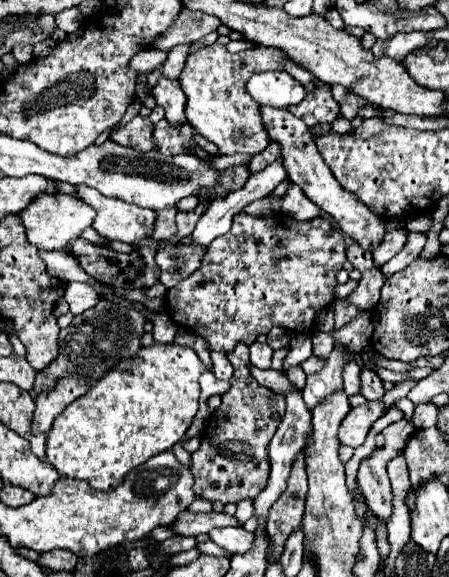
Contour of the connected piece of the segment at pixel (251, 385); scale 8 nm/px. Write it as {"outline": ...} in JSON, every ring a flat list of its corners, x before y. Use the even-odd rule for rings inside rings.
{"outline":[[240,342,232,352,226,352,226,358,234,366,234,374,230,378,230,390,222,394,220,408,210,416,204,432,202,432,202,446,192,454,192,474,196,476,196,492,200,492,200,498,210,502,240,502,244,498,256,498,264,484,268,482,270,472,270,460,268,460,268,444,280,424,280,416,284,416,284,394,276,394,256,382,256,378,250,372,250,352,248,344]]}

